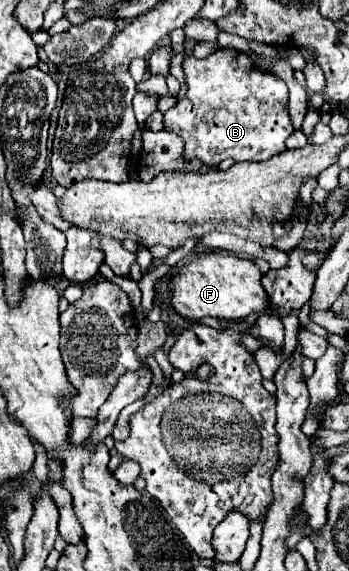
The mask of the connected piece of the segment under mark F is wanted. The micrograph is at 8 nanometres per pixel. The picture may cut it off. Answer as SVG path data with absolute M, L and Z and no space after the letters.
M204 252L168 278L172 296L170 304L180 316L188 320L200 320L202 316L212 316L218 320L242 320L250 314L270 314L270 302L260 278L262 274L252 260Z

